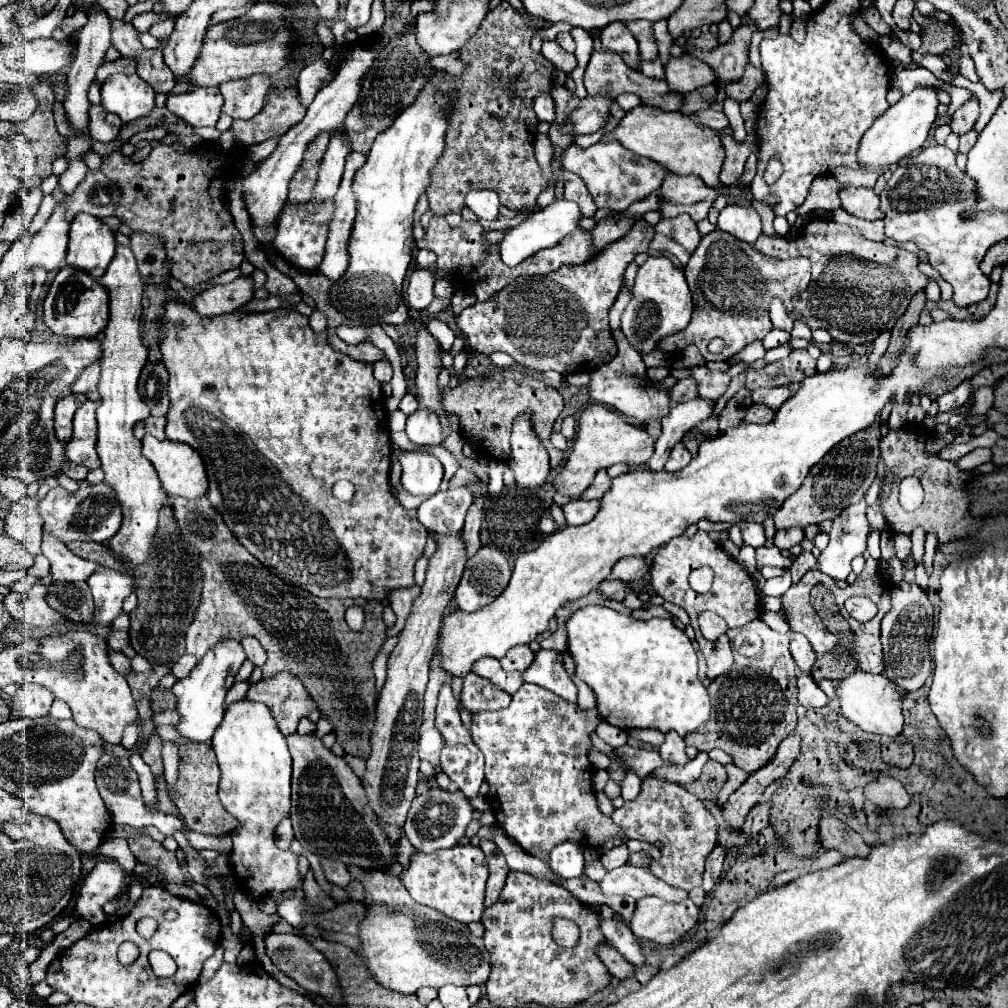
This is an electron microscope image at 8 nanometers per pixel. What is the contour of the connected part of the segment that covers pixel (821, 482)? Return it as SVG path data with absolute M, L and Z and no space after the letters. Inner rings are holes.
M880 413L871 429L855 433L853 437L847 437L841 443L837 443L809 471L809 477L805 477L797 493L793 493L775 513L773 517L775 527L777 529L789 529L789 527L805 529L807 525L819 525L825 519L835 519L835 515L843 507L849 507L853 501L857 503L865 495L865 491L869 489L869 485L873 483L877 475L877 457L879 457L879 439L881 439L879 426Z

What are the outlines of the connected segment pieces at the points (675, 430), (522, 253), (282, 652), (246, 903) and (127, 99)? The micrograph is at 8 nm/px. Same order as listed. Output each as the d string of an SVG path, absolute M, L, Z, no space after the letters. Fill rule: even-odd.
M701 397L687 401L687 403L677 403L669 409L669 413L663 417L663 433L655 443L655 453L651 461L647 463L647 469L651 471L663 471L663 465L669 457L669 451L675 443L681 441L681 437L693 429L699 421L707 419L713 411L713 401L705 401Z
M557 199L551 205L547 205L545 209L539 209L525 223L521 223L521 225L517 225L517 227L507 231L505 239L501 241L501 259L503 259L503 263L507 263L509 267L515 267L523 259L527 259L529 255L535 255L541 249L555 247L569 233L579 229L581 217L583 217L583 213L581 213L579 205L575 201L569 201L569 199Z
M207 497L187 501L187 499L175 499L173 501L173 515L175 523L181 531L181 537L197 547L201 561L199 569L203 573L203 589L201 589L201 601L197 607L197 613L193 617L193 623L189 625L185 633L187 653L201 659L209 649L213 649L223 639L241 641L243 637L251 635L259 639L267 653L267 661L263 665L263 679L269 679L285 669L297 669L297 665L303 665L303 685L307 693L317 703L317 709L321 711L321 717L329 719L333 725L333 733L337 737L337 743L343 747L347 755L361 757L367 761L371 753L371 729L375 727L375 707L377 707L377 689L375 689L375 675L373 675L373 659L377 657L379 649L387 641L387 625L383 623L383 605L375 599L321 599L311 595L309 591L301 587L293 587L283 583L277 575L273 575L267 567L263 567L251 553L247 553L237 539L231 535L227 525L223 523L223 517L211 507ZM351 605L359 605L365 609L367 619L363 631L351 631L343 619L345 609Z
M241 891L235 893L233 901L235 901L235 909L239 911L239 915L241 915L241 919L243 919L243 925L247 925L247 927L251 929L251 933L253 933L253 943L255 943L257 959L261 961L261 965L265 967L265 971L269 971L269 975L273 975L273 977L275 977L277 981L281 981L283 985L287 985L287 987L291 987L291 989L295 989L295 991L299 991L299 993L305 995L305 989L299 987L299 985L297 985L293 979L289 979L287 975L283 975L279 969L275 969L275 965L273 965L273 963L269 961L269 957L265 955L263 937L267 935L267 931L271 929L271 925L279 922L281 917L277 913L265 915L265 913L259 909L259 905L257 905L253 899L249 899L245 893L241 893Z
M113 75L111 79L107 79L107 83L101 87L101 99L103 99L103 107L109 113L115 113L121 117L123 123L135 121L139 117L145 117L153 111L155 107L155 91L151 89L149 83L145 83L139 75Z

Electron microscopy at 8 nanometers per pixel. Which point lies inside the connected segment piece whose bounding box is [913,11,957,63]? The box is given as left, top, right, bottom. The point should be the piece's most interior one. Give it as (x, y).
(938, 37)

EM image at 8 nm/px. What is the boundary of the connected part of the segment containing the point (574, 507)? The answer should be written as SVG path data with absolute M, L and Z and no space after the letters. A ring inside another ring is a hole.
M571 499L567 505L563 505L563 513L567 519L567 525L583 525L589 523L591 517L599 511L599 501L583 501L583 499Z

